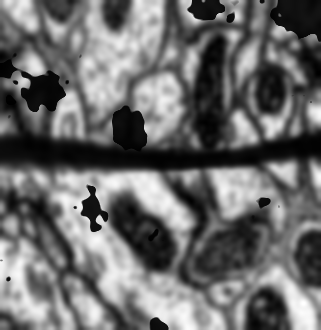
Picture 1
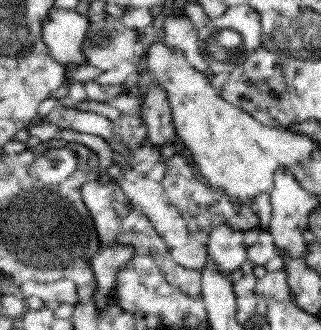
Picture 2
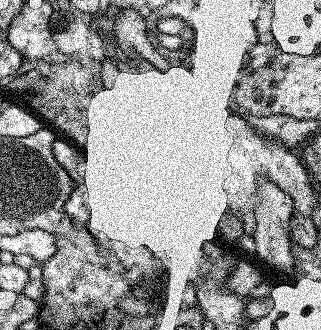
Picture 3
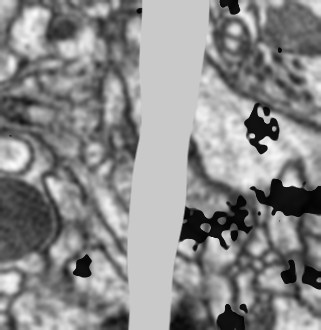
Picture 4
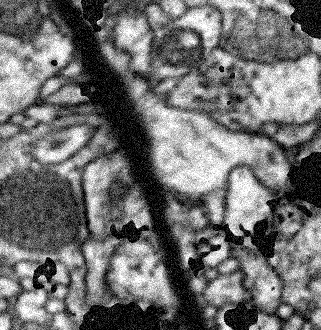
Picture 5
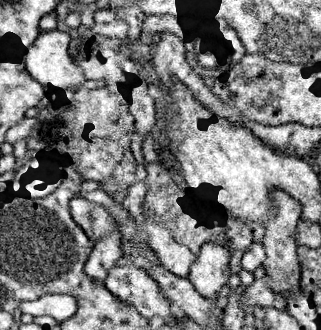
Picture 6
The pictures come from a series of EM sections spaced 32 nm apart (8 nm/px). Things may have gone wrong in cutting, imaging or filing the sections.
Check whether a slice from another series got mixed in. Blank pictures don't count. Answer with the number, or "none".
1

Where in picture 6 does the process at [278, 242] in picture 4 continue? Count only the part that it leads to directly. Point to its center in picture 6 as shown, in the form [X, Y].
[283, 272]

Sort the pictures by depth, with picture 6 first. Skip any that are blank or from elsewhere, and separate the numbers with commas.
6, 3, 4, 2, 5

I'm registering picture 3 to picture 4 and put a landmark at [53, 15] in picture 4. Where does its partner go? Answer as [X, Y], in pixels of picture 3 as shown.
[52, 9]

